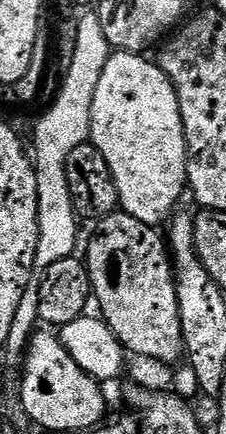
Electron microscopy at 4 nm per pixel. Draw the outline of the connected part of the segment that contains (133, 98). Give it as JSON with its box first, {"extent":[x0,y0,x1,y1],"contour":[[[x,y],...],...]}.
{"extent":[89,52,188,227],"contour":[[[122,52],[112,53],[110,60],[105,64],[101,72],[101,80],[97,80],[97,92],[93,92],[93,104],[91,105],[91,136],[89,139],[91,145],[105,156],[105,164],[109,164],[109,172],[115,181],[117,196],[119,197],[119,206],[122,213],[133,216],[141,220],[146,226],[158,227],[159,222],[163,222],[171,214],[171,209],[179,202],[179,197],[185,194],[188,189],[187,184],[187,145],[185,144],[185,132],[183,131],[183,121],[181,120],[181,108],[179,107],[179,91],[173,88],[169,76],[154,61],[151,62],[143,54],[125,54]]]}

